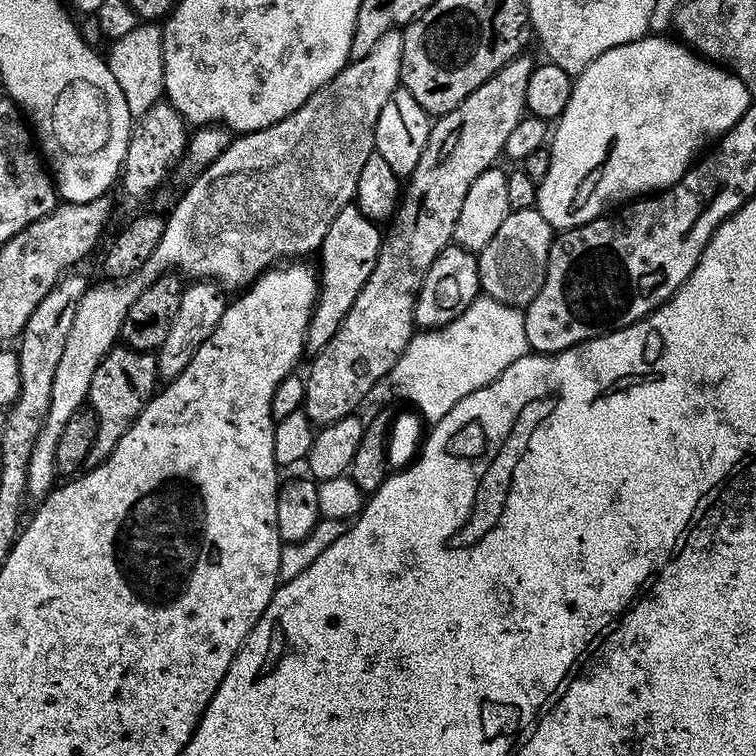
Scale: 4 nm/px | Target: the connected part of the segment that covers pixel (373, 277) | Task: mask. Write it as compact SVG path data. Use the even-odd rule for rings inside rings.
M528 54L513 58L506 66L502 66L474 94L467 96L454 110L439 117L429 127L426 150L422 150L422 158L418 158L418 166L414 166L412 175L407 177L406 187L402 192L395 215L392 216L386 231L383 233L378 250L378 258L374 262L374 270L370 270L370 278L366 278L366 286L358 290L358 298L354 298L354 306L350 306L350 314L338 326L338 334L322 346L322 350L311 357L312 365L306 371L306 394L304 395L303 412L313 425L323 426L338 422L339 419L353 415L356 407L372 392L372 387L389 375L398 358L411 342L416 326L416 299L420 293L422 282L426 278L426 270L430 270L430 262L438 258L438 254L448 244L453 243L454 226L458 222L458 213L462 210L462 202L466 198L466 190L474 186L474 178L501 159L506 140L514 131L514 126L526 116L526 86L530 83L530 74L534 60Z

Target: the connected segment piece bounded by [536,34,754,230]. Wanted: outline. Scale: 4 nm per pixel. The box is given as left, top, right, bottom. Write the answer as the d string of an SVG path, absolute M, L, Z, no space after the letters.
M649 34L606 50L575 77L570 102L566 102L566 110L555 121L550 136L549 169L536 190L536 209L554 230L577 228L621 202L677 184L697 157L729 132L754 103L753 93L735 72L693 52L679 39L668 38Z

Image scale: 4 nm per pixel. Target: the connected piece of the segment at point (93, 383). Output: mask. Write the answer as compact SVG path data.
M117 346L104 355L102 362L98 362L98 370L94 370L94 378L90 380L86 401L87 407L92 408L98 418L98 435L94 437L94 446L90 446L90 454L86 454L88 468L97 468L106 458L110 458L122 434L130 430L132 423L139 418L157 391L158 373L156 358L152 352L139 352L137 348Z

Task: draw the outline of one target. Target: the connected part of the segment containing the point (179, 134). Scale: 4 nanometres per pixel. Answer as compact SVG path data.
M167 102L152 105L132 125L132 136L128 140L122 175L118 180L119 187L124 187L128 196L144 196L154 191L167 178L168 171L179 160L185 159L189 135L189 125L174 105Z

